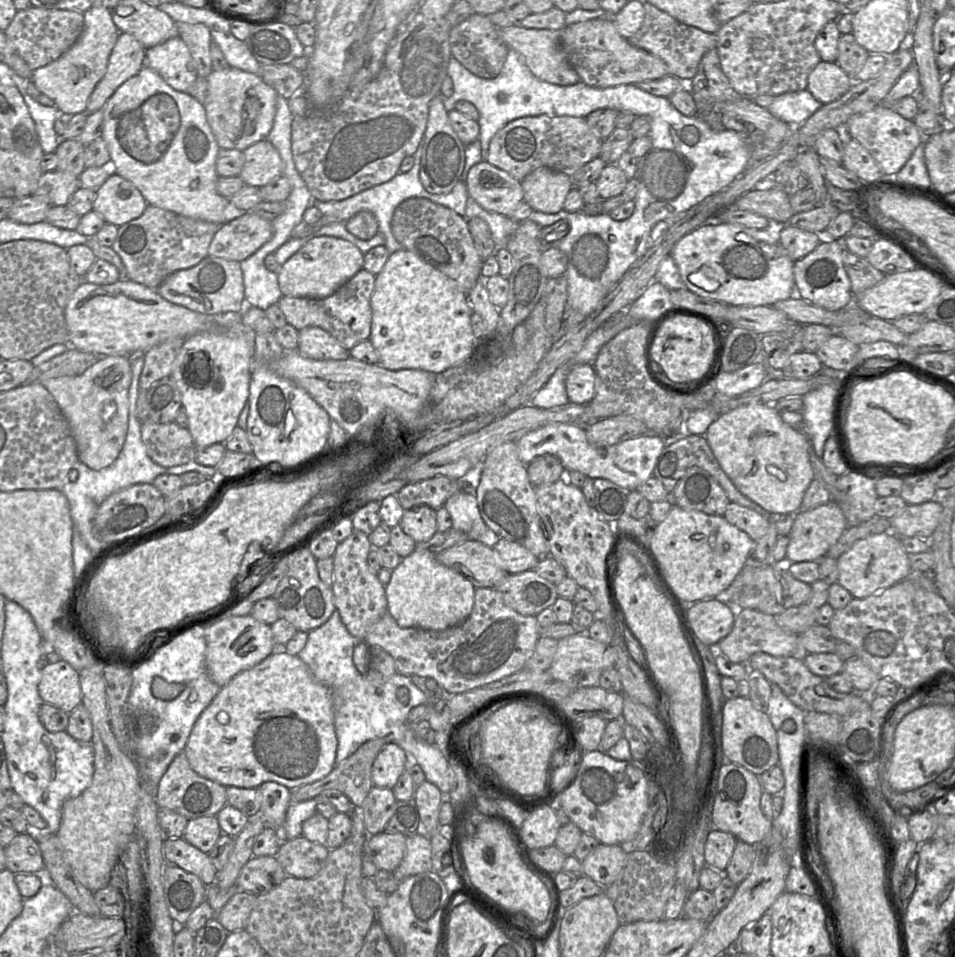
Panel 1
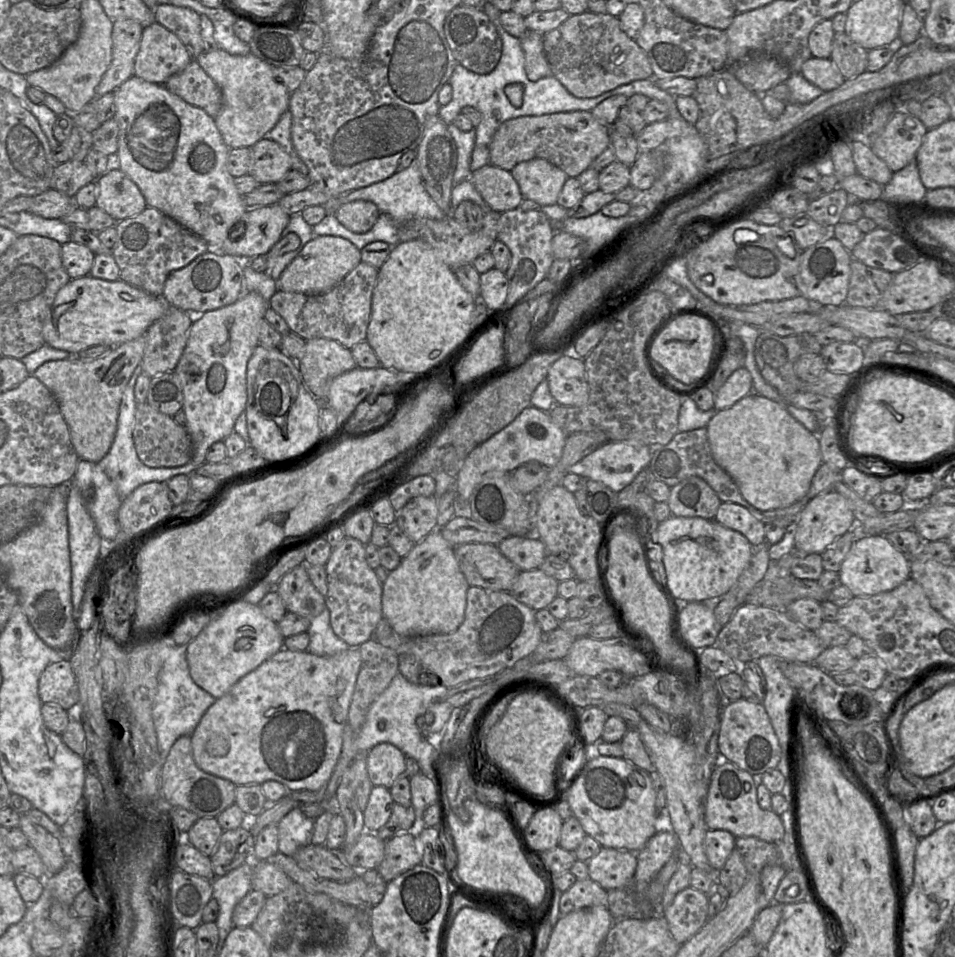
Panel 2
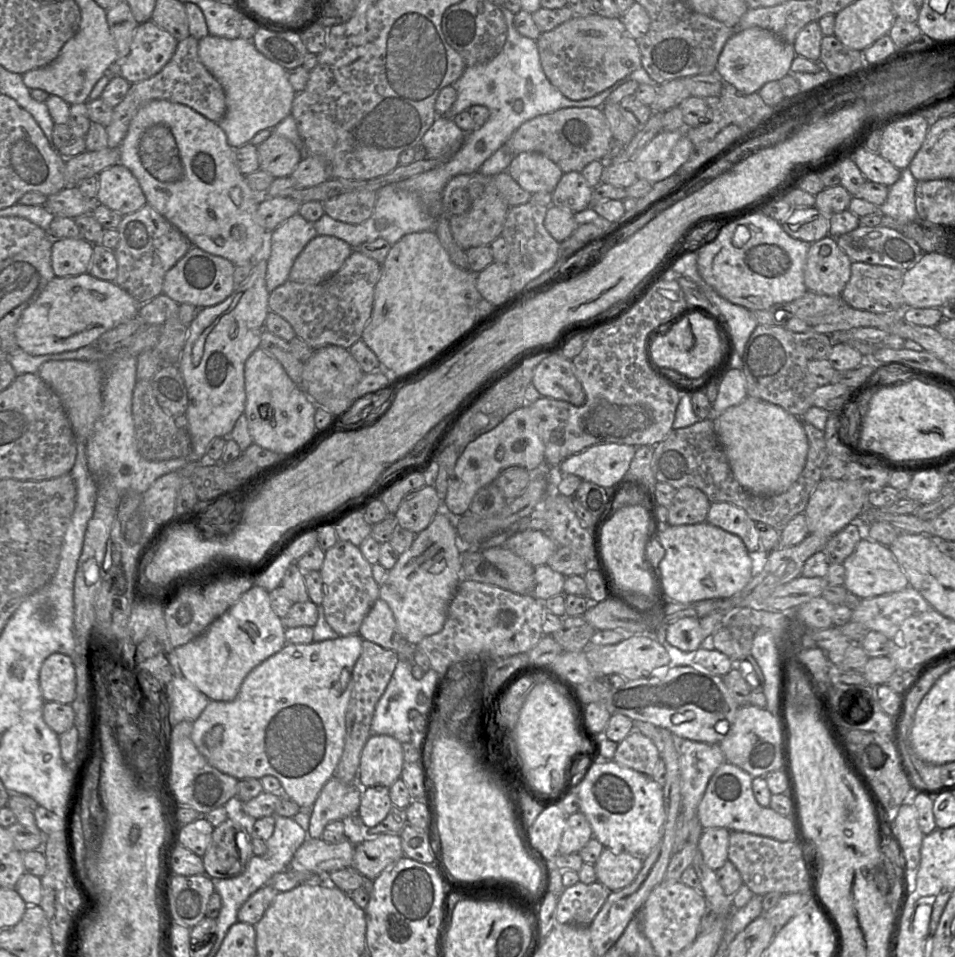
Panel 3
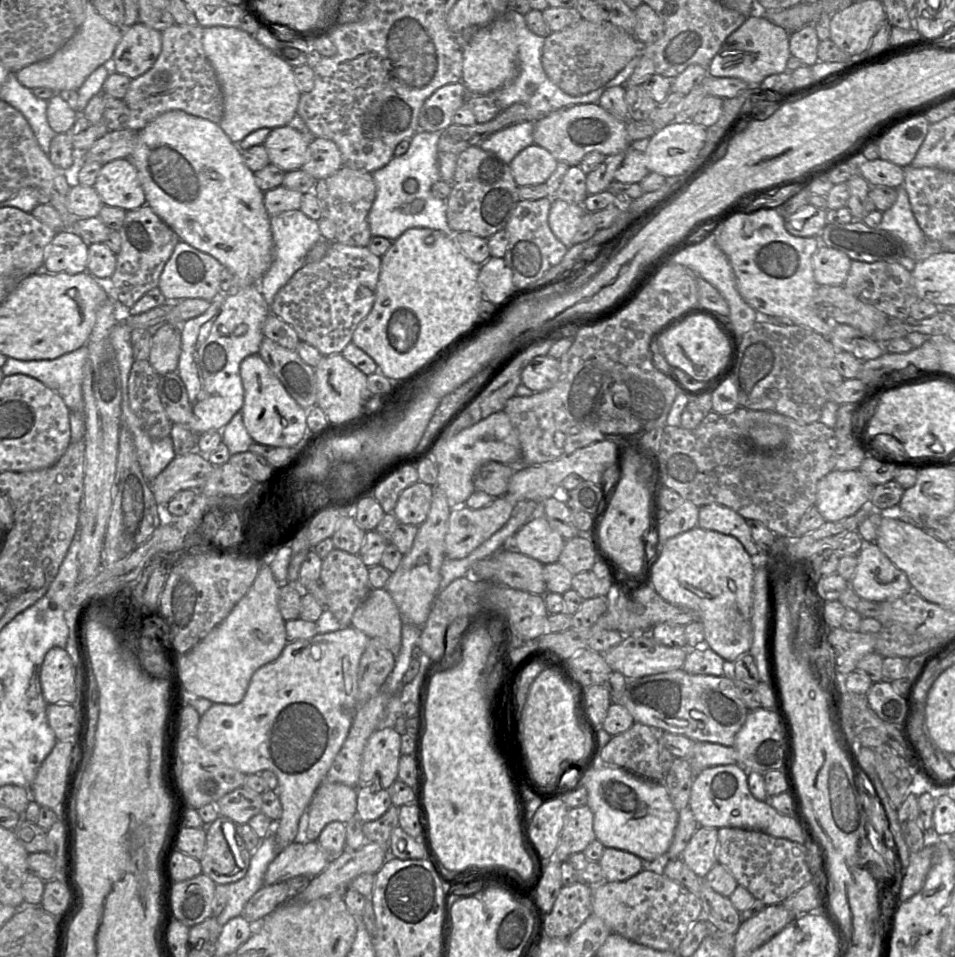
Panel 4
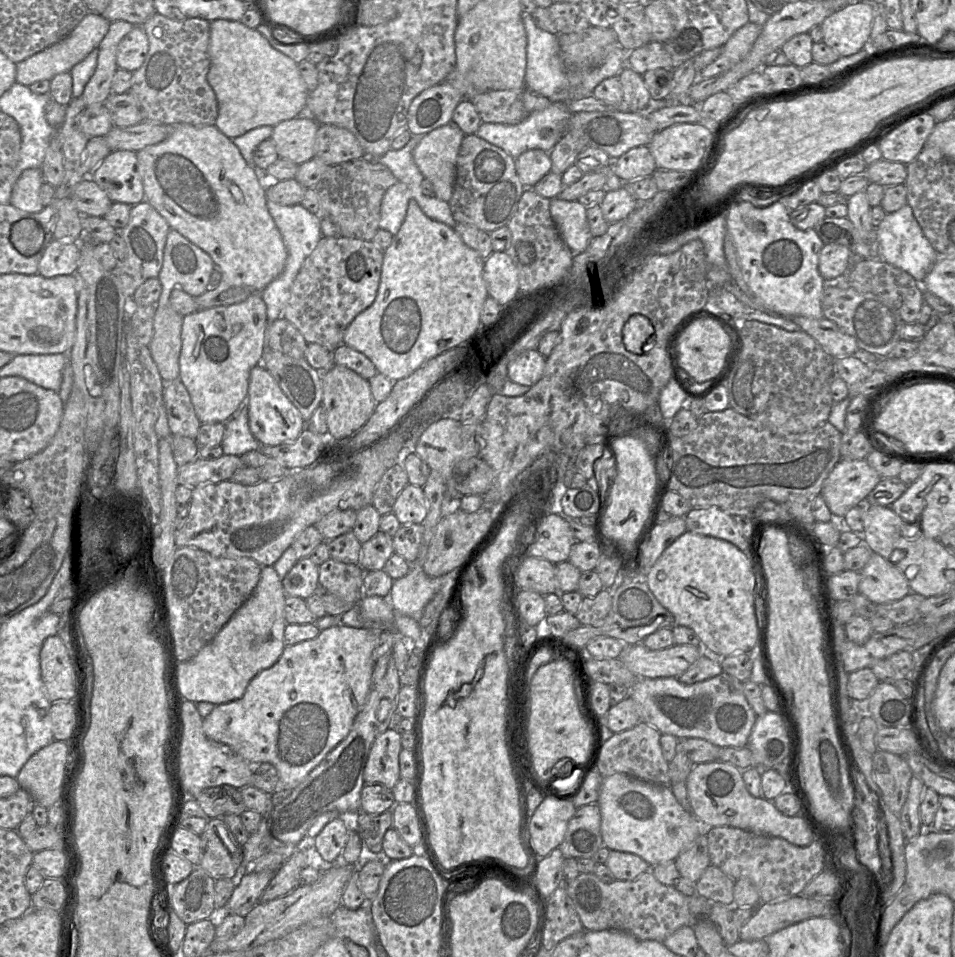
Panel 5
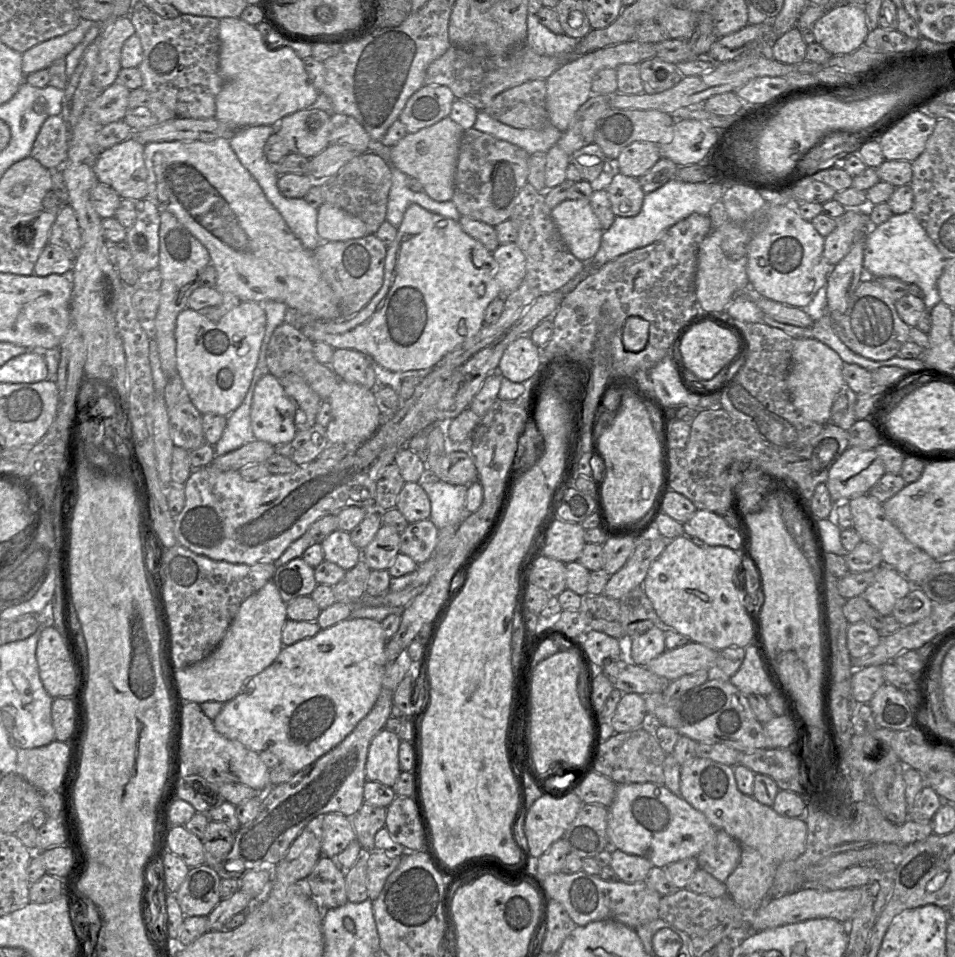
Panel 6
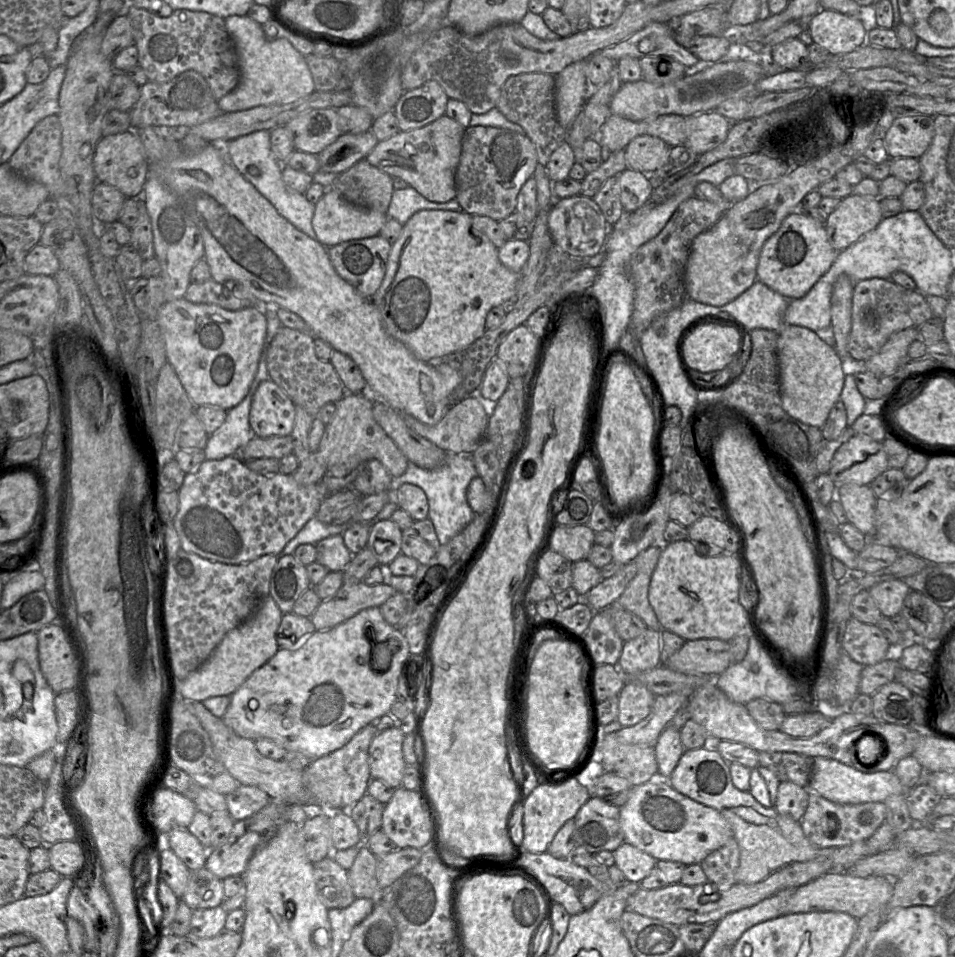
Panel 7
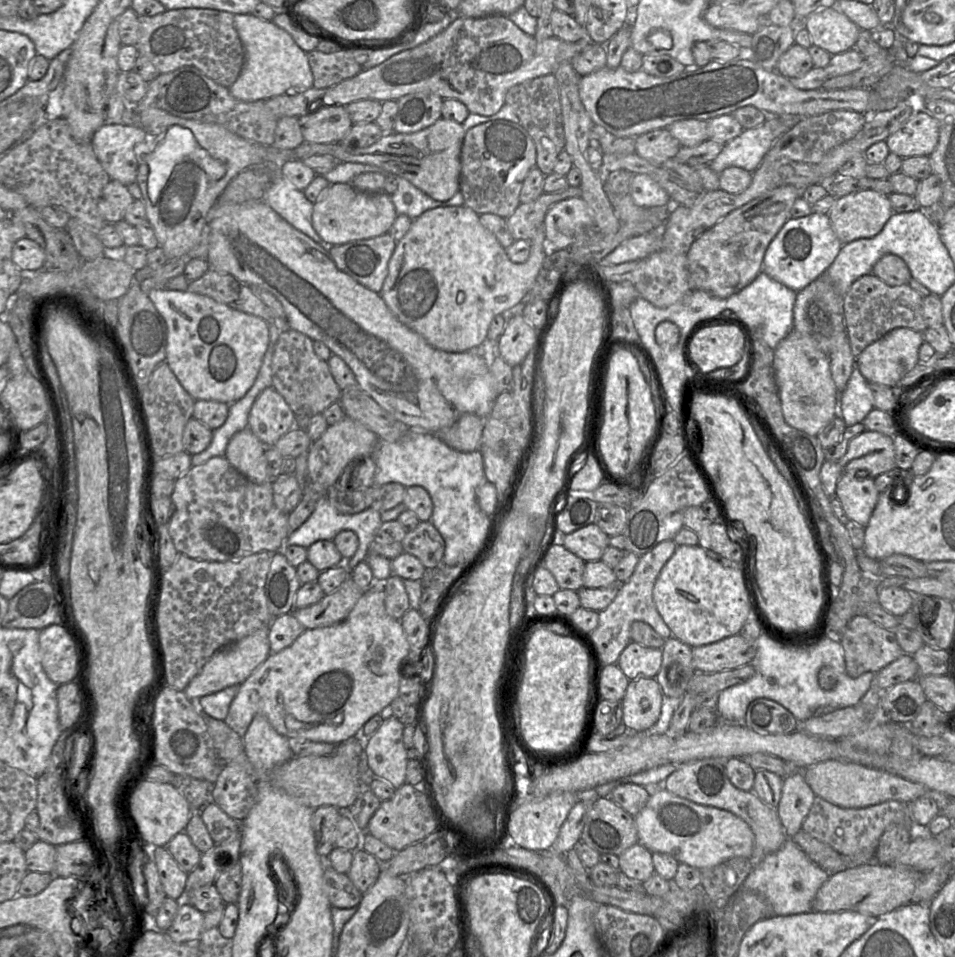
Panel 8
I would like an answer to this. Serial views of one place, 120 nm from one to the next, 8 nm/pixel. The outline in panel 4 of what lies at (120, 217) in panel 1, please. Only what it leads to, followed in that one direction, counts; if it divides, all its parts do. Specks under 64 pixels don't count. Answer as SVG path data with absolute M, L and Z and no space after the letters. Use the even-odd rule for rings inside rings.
M127 158L115 159L103 165L93 187L104 205L125 211L146 205L137 170Z

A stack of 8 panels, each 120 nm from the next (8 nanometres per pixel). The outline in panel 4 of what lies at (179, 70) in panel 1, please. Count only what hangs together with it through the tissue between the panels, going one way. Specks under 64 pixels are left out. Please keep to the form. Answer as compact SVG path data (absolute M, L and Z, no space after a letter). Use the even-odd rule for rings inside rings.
M137 22L123 29L110 59L111 70L134 79L153 66L161 48L161 32Z

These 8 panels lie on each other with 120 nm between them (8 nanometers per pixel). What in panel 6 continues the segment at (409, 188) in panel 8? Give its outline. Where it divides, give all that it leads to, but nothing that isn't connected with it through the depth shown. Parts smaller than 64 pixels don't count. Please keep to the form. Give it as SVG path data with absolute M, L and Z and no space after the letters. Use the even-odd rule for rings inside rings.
M392 167L392 186L388 197L386 212L387 222L399 228L406 209L413 203L420 205L432 213L459 221L461 214L452 200L437 202L430 198L424 191L413 192L407 186L408 177L402 171Z

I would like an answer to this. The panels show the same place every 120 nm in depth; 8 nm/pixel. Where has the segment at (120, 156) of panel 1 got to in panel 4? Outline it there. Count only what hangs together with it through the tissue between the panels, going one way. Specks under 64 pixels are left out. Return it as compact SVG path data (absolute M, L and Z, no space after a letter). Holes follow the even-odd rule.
M181 110L165 112L137 132L135 147L127 159L137 170L138 178L146 198L146 205L177 234L180 241L184 241L190 246L211 255L234 275L233 286L227 292L228 294L236 294L239 290L247 286L258 285L273 261L273 238L270 215L265 209L263 199L264 192L257 185L254 172L246 166L241 155L241 150L236 144L231 142L219 124L187 114Z

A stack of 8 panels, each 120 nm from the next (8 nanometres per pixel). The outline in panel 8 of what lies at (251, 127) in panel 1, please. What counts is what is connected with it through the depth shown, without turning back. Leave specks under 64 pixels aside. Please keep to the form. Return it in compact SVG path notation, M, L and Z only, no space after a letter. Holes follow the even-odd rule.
M253 14L234 15L234 26L244 47L244 64L237 80L229 87L231 95L243 102L268 100L272 97L313 87L313 75L307 53L285 30L272 21Z

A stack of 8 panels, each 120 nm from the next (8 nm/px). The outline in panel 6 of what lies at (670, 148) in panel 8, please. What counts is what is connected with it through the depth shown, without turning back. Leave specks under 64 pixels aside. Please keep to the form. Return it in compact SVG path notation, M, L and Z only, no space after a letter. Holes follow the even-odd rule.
M646 141L632 142L624 147L617 158L617 171L639 178L647 173L662 157L658 144Z

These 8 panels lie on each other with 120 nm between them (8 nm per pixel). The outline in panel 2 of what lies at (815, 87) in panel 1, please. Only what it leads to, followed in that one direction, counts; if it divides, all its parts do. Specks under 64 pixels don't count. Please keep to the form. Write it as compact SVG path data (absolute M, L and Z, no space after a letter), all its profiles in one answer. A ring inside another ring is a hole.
M811 57L803 63L799 74L823 92L834 90L846 81L830 58Z

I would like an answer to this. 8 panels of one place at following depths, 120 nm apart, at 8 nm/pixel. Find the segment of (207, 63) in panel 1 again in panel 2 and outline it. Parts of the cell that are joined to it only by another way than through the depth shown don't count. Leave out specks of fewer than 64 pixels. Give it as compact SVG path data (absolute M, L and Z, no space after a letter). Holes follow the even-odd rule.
M158 4L155 8L157 23L173 32L183 43L192 59L204 51L201 39L200 15L190 8Z

